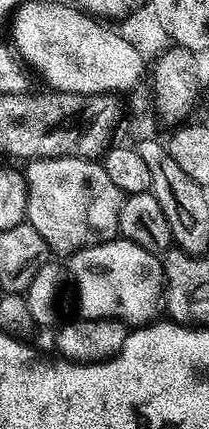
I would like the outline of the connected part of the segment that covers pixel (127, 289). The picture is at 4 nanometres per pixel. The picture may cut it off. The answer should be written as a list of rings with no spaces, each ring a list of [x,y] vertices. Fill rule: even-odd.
[[[118,236],[68,255],[67,274],[77,285],[81,318],[118,318],[136,328],[148,326],[162,309],[165,273],[161,268],[161,258],[154,251],[139,248],[139,244],[126,238]]]

